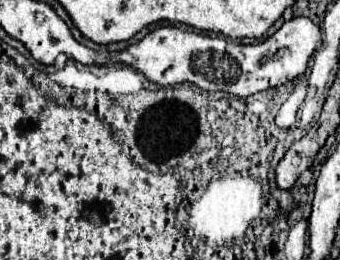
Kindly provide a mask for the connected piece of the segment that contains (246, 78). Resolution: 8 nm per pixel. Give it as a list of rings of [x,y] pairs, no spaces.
[[[301,16],[287,20],[273,36],[257,44],[229,44],[217,36],[211,38],[195,32],[183,32],[175,26],[161,26],[149,32],[139,44],[117,52],[115,60],[133,66],[151,82],[157,82],[161,86],[189,82],[203,90],[221,90],[245,98],[301,76],[307,70],[309,58],[319,46],[319,26],[313,24],[309,18]]]

